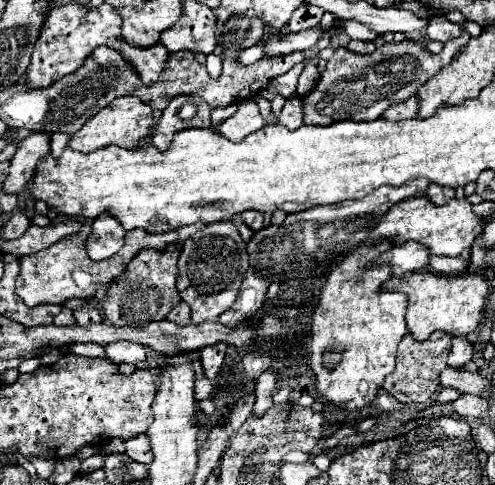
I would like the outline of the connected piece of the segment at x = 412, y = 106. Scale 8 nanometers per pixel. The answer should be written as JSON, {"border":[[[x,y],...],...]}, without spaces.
{"border":[[[411,96],[395,106],[391,106],[383,118],[387,120],[407,120],[407,118],[415,118],[417,116],[417,108],[419,108],[419,102],[417,102],[417,96]]]}

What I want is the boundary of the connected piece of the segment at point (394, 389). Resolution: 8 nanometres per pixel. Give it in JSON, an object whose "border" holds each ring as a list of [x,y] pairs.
{"border":[[[437,332],[431,338],[417,342],[409,334],[403,336],[397,350],[397,368],[385,378],[383,390],[403,404],[423,404],[439,390],[439,374],[447,368],[447,354],[451,350],[451,336]]]}

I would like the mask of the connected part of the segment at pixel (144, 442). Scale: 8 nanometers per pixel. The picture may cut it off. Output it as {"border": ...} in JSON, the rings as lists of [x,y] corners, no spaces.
{"border":[[[139,434],[131,440],[125,440],[125,454],[131,458],[131,460],[137,460],[137,462],[143,462],[143,464],[149,464],[153,460],[153,454],[151,454],[151,448],[149,448],[149,438],[147,434]]]}

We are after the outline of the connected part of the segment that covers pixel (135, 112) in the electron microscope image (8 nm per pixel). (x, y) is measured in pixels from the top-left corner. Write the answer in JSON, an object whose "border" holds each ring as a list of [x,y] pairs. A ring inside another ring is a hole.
{"border":[[[137,96],[117,98],[117,104],[107,106],[103,110],[99,110],[97,114],[93,114],[91,120],[87,120],[71,136],[69,148],[75,152],[93,152],[93,150],[109,146],[109,144],[115,144],[121,148],[135,148],[135,146],[141,146],[141,140],[151,134],[153,126],[155,126],[155,118],[151,114],[151,106],[141,102]]]}

